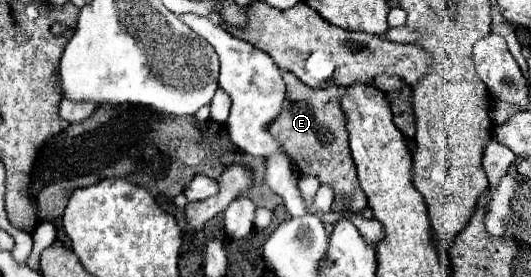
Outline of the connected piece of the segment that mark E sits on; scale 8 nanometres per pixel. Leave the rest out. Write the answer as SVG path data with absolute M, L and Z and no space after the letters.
M283 73L283 79L287 83L287 99L283 103L281 115L269 127L271 133L281 141L283 149L291 155L301 173L315 175L321 183L329 183L335 191L335 197L351 197L351 211L363 211L367 199L359 185L357 169L349 151L345 111L341 107L341 99L347 93L345 87L313 89L291 73Z

